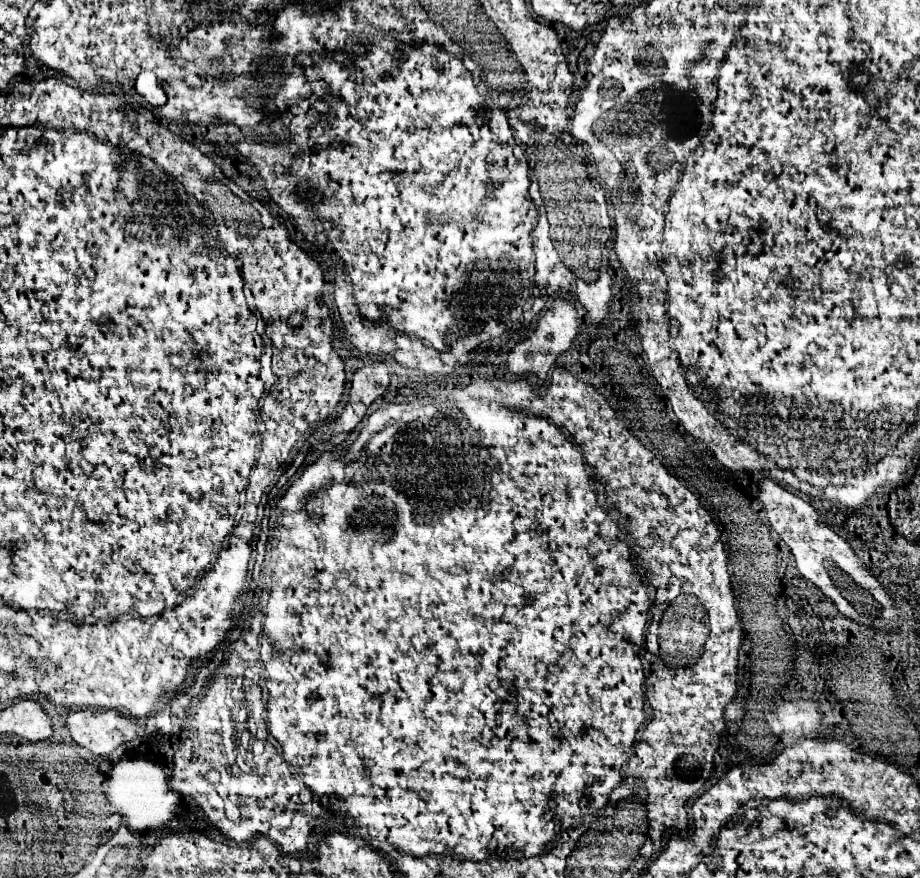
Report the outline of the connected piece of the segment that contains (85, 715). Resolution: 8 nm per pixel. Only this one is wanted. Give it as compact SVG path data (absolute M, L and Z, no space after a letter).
M76 710L68 714L68 730L74 742L96 756L116 750L116 712L118 710Z

